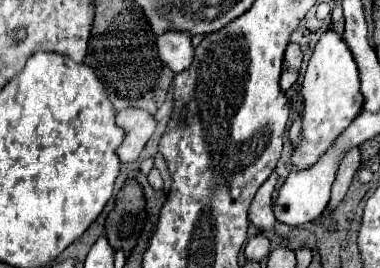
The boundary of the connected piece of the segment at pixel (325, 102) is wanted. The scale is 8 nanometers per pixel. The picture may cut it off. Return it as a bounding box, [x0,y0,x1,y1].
[289,30,363,172]

